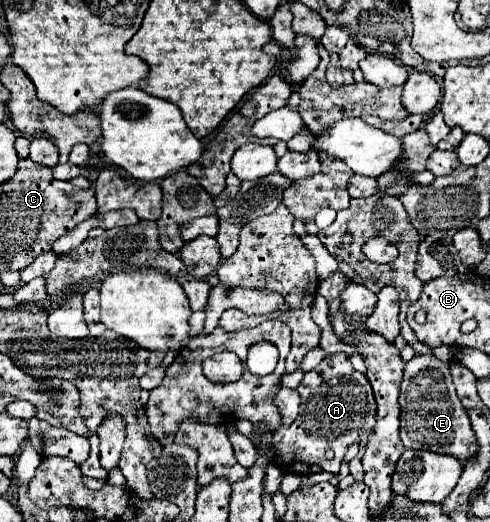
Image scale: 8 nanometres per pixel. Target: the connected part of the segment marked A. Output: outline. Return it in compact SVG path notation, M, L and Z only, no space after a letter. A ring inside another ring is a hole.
M328 354L322 364L304 374L296 388L302 396L300 414L290 426L280 426L274 436L274 462L284 474L338 474L340 462L352 442L362 442L370 436L376 424L376 400L368 378L352 368L348 354ZM326 450L334 450L334 458L326 460Z

